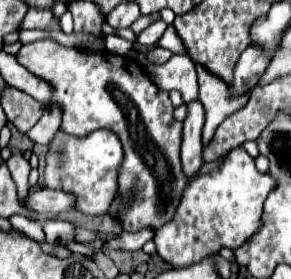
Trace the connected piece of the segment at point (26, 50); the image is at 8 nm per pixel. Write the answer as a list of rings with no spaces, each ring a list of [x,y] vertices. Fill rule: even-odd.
[[[50,39],[22,45],[16,59],[52,87],[50,101],[62,111],[60,131],[86,137],[96,129],[110,129],[120,137],[124,161],[118,173],[116,197],[122,197],[124,201],[114,213],[114,219],[120,221],[122,229],[128,233],[140,229],[158,231],[172,221],[186,187],[186,175],[180,165],[182,123],[172,115],[174,105],[170,103],[168,93],[150,81],[142,65],[108,51],[96,51],[92,55],[80,49],[62,47]]]

